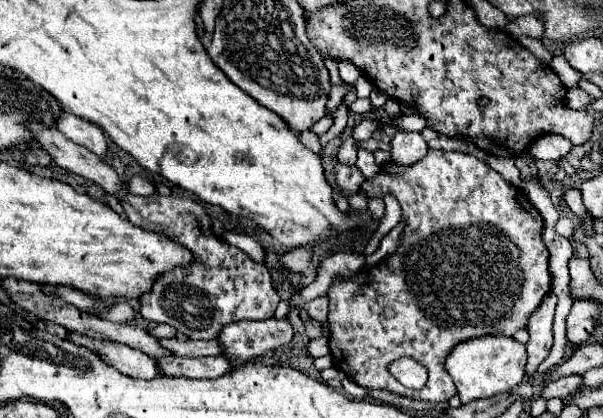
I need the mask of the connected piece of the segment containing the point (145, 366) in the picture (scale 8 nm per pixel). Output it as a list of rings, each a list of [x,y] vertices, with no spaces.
[[[67,332],[67,340],[77,344],[77,346],[83,346],[83,348],[95,352],[105,364],[113,366],[121,374],[143,376],[143,378],[159,376],[157,366],[155,366],[155,358],[151,358],[145,352],[139,352],[135,348],[129,348],[125,344],[93,340],[93,338],[77,334],[77,332]]]

